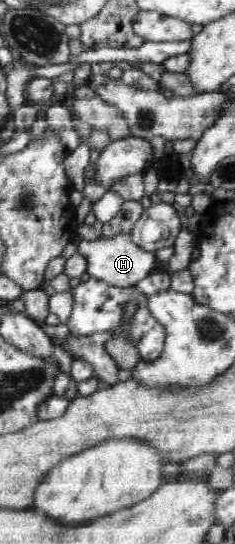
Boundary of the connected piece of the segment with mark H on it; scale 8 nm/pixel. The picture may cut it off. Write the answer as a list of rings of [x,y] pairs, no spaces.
[[[118,232],[111,238],[98,237],[92,240],[79,240],[77,253],[82,254],[88,262],[87,273],[92,278],[101,279],[119,288],[131,288],[146,275],[150,275],[158,267],[155,252],[142,249],[132,241],[130,234]]]

